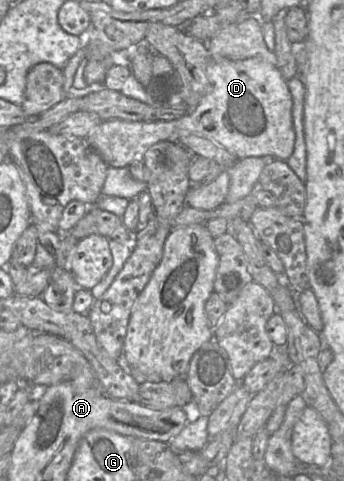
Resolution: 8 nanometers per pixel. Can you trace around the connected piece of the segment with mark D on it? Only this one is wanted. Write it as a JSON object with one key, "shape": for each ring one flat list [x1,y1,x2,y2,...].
{"shape":[[262,58,245,60,212,60,207,69,209,87,198,105,184,116,171,121,125,121,111,119,102,121,87,137,90,146,102,157,109,167,126,168,154,144,162,141,177,142,180,138,193,135,209,139,224,147,236,158,271,156,287,160,294,151,295,130,293,125,293,99,287,80,277,65]]}

